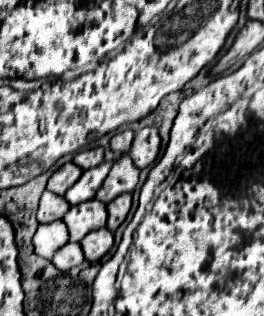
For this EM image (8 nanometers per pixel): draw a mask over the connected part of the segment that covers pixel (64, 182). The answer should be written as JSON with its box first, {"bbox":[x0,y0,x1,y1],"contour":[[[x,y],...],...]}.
{"bbox":[46,162,82,188],"contour":[[[68,162],[64,166],[60,166],[48,180],[48,186],[46,188],[70,188],[78,178],[80,178],[82,170],[74,164],[74,162]]]}

